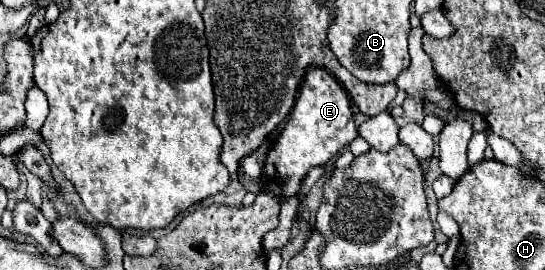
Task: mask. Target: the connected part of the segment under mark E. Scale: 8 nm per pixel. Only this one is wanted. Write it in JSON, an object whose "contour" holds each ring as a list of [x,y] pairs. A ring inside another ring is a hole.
{"contour":[[[319,67],[307,69],[295,107],[289,115],[289,121],[285,123],[277,143],[267,153],[267,159],[263,163],[263,175],[259,179],[261,189],[277,199],[295,197],[301,189],[303,177],[313,167],[325,165],[327,161],[335,159],[337,153],[347,143],[351,143],[357,135],[359,133],[353,121],[353,111],[351,111],[351,101],[347,97],[347,91],[325,69]],[[279,185],[281,185],[281,197],[279,197]]]}

